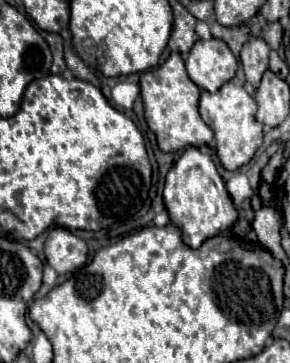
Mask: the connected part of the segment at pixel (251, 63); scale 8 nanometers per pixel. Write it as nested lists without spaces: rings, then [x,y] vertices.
[[[255,38],[247,42],[241,50],[241,64],[247,76],[247,82],[257,90],[263,72],[269,66],[269,46],[265,46],[265,40]]]

